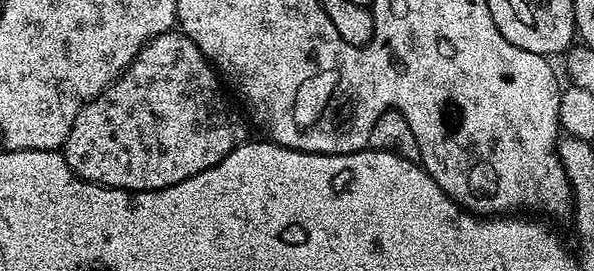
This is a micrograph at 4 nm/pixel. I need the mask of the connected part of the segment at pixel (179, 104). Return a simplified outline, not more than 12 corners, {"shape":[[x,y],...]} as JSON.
{"shape":[[174,29],[84,103],[79,178],[158,191],[246,135]]}

